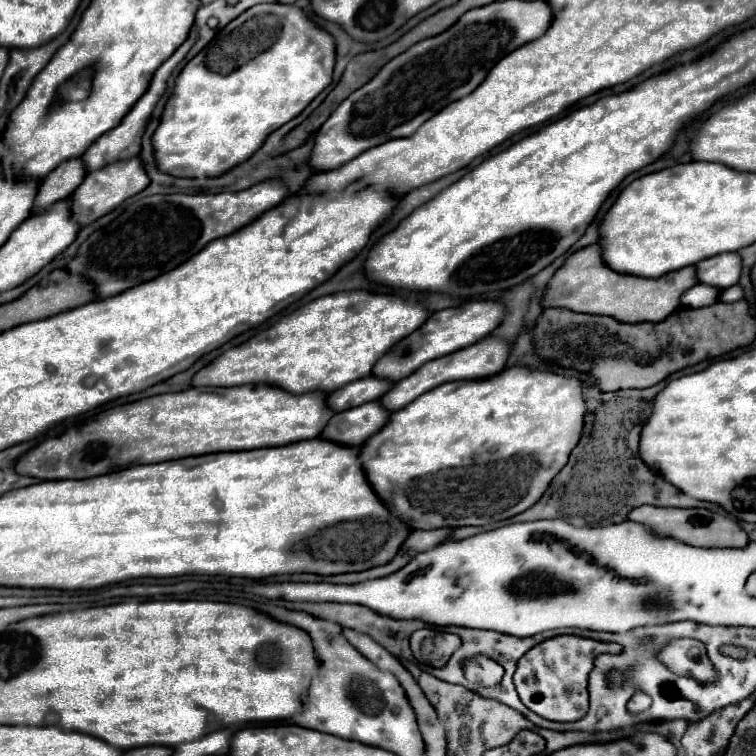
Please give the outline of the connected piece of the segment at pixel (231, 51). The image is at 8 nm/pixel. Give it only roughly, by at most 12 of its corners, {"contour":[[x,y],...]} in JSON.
{"contour":[[255,4],[175,78],[157,168],[215,178],[331,82],[335,42]]}

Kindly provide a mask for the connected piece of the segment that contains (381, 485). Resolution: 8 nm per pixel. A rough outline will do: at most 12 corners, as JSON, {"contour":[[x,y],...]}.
{"contour":[[509,366],[397,410],[361,460],[415,530],[531,508],[581,380]]}

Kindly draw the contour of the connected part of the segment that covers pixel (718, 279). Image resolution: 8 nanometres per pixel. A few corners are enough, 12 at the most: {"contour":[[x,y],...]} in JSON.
{"contour":[[719,254],[697,264],[699,282],[729,288],[741,278],[741,256]]}

